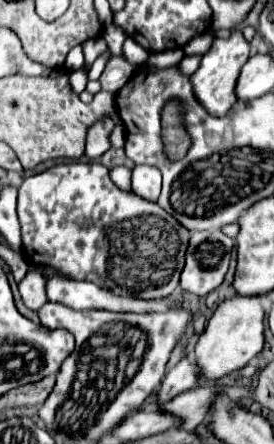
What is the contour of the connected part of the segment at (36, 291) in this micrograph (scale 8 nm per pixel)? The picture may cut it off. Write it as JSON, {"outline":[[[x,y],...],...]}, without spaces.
{"outline":[[[36,269],[29,271],[27,277],[23,277],[18,283],[18,289],[23,303],[25,303],[29,309],[35,309],[35,311],[37,311],[41,305],[47,303],[41,281],[43,281],[43,275],[41,275],[41,271]]]}

